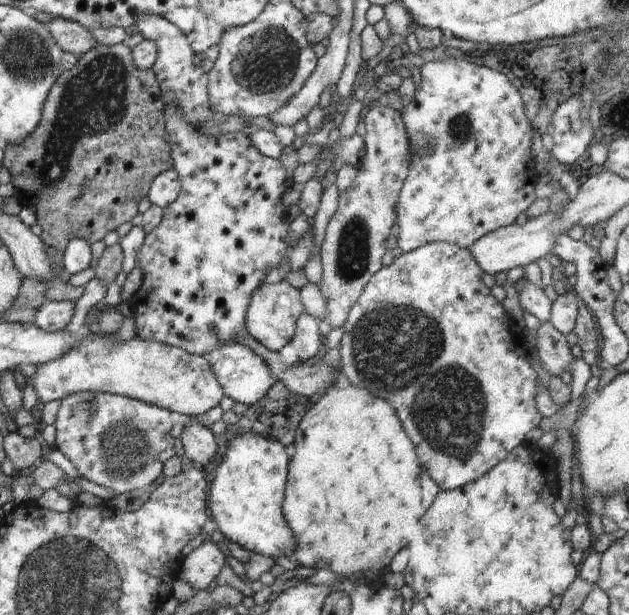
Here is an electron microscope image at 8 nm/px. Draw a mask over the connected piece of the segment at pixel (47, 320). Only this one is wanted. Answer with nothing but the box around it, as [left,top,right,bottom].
[32,300,77,332]

